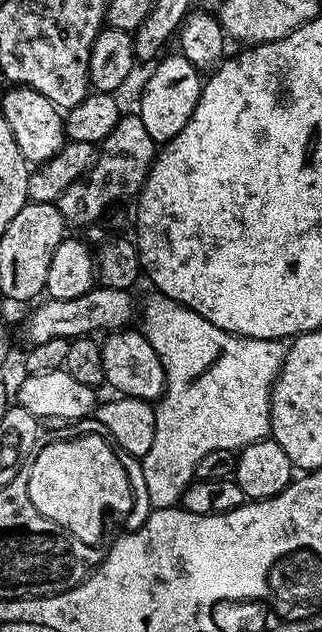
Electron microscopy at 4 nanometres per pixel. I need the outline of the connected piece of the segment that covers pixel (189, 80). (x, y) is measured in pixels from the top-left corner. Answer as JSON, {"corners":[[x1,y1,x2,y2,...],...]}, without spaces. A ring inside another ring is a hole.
{"corners":[[181,54,165,56,151,67,155,68,151,70,150,77,142,88,142,101,136,108,140,122,144,122,148,135,158,146,167,144,176,138,176,134,180,134,180,130,184,130,184,126,188,126,188,118,196,110,204,83,200,71,188,58]]}

